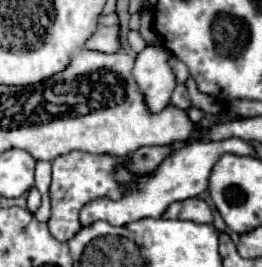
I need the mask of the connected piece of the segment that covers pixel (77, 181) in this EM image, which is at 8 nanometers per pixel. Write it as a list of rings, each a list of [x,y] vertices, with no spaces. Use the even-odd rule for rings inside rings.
[[[180,144],[146,146],[142,150],[136,150],[128,158],[112,158],[106,154],[96,156],[96,154],[86,154],[80,150],[74,150],[70,154],[64,154],[62,158],[56,158],[52,162],[52,184],[50,184],[50,198],[52,198],[52,216],[48,222],[50,234],[60,242],[68,242],[70,238],[74,238],[78,232],[78,212],[86,202],[90,202],[94,198],[102,198],[102,196],[120,198],[124,182],[130,182],[130,178],[134,178],[134,174],[150,174],[150,170],[154,170],[154,166],[158,166],[162,162],[162,158],[166,158],[166,154],[170,154],[170,150],[176,146],[180,146]],[[124,160],[128,160],[130,166],[122,168],[122,170],[114,170],[114,166]]]

